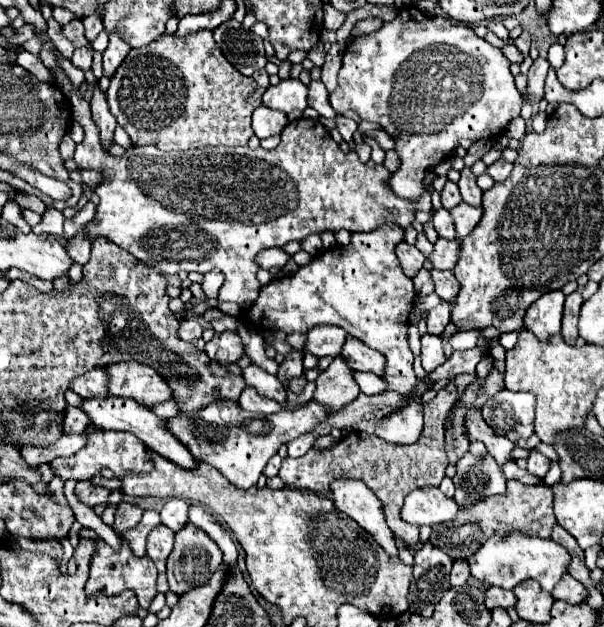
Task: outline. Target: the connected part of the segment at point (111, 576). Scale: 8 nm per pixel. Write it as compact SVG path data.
M95 541L97 543L97 553L95 553L95 559L91 563L91 575L89 575L89 581L87 581L87 593L95 593L95 591L107 591L107 595L115 595L119 591L125 591L125 589L133 589L137 599L139 599L139 605L143 609L147 609L157 593L157 571L155 571L155 565L143 557L135 557L131 553L131 549L127 547L127 543L123 541L123 547L121 551L113 551L105 541Z

